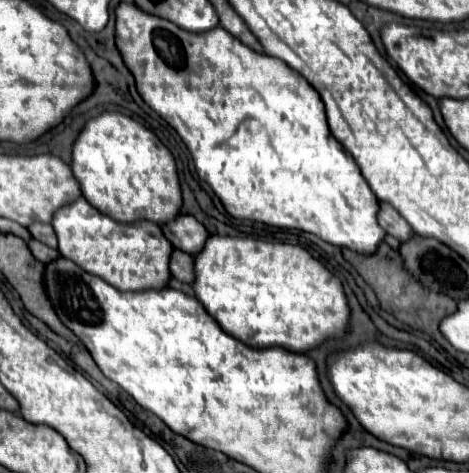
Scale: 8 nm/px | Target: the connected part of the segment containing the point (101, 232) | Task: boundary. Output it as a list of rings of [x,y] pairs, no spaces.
[[[81,197],[75,203],[61,207],[55,213],[51,225],[59,239],[59,253],[85,271],[105,279],[111,287],[117,287],[125,293],[165,289],[171,279],[169,259],[173,245],[155,223],[117,223],[111,217],[99,213]]]

